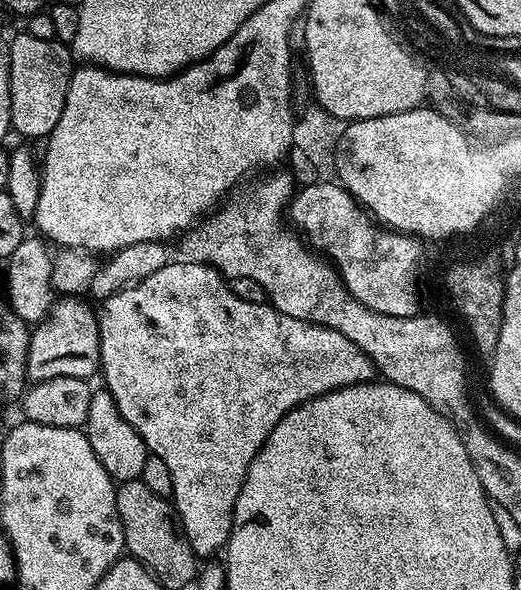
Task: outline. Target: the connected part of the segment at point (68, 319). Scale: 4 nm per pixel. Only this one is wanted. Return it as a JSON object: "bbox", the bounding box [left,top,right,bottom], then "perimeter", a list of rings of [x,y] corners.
{"bbox":[27,296,100,383],"perimeter":[[[63,296],[47,311],[47,317],[31,330],[31,343],[27,353],[27,376],[32,383],[53,380],[53,376],[77,376],[88,380],[100,373],[99,368],[99,320],[94,309],[83,303],[79,296]]]}

